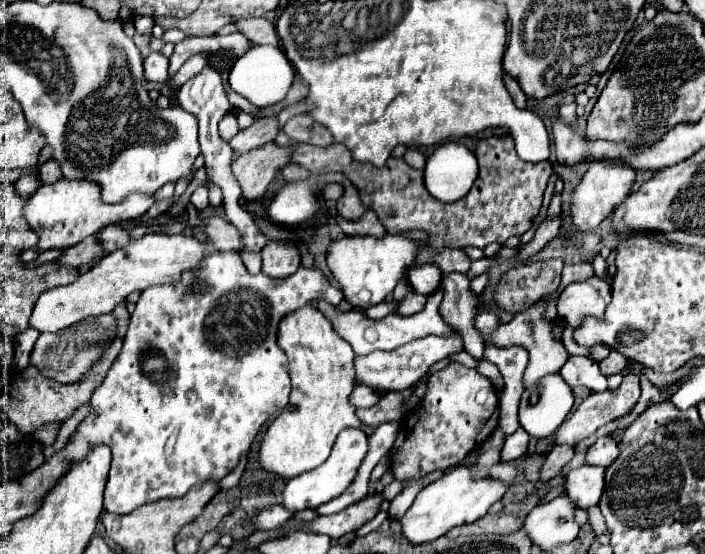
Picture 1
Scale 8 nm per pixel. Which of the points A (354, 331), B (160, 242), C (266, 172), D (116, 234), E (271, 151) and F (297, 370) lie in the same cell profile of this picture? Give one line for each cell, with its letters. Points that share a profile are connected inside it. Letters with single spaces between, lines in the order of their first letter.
A
B
C E
D
F

